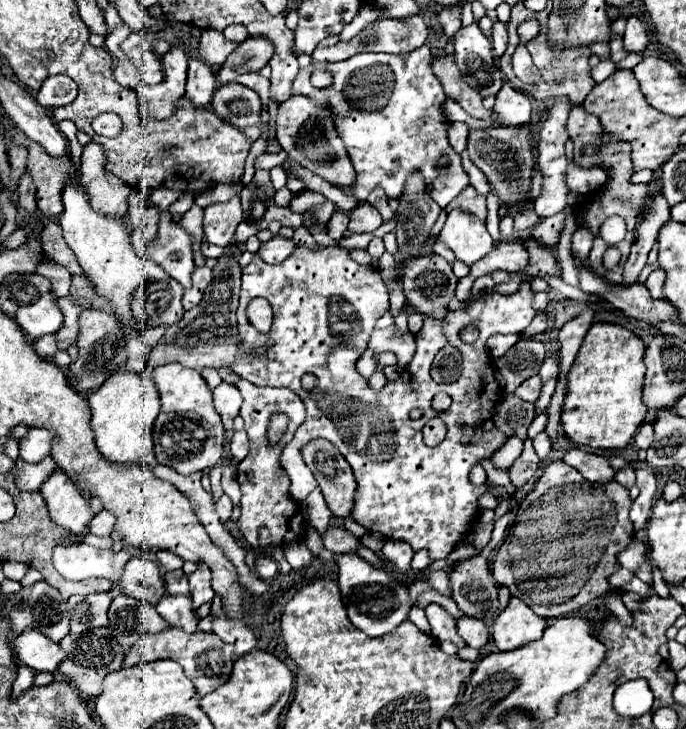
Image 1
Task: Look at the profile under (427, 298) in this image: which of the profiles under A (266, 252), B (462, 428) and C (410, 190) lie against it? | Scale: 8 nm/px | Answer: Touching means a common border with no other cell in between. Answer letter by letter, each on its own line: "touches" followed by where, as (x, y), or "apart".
A: apart
B: touches (437, 317)
C: touches (416, 255)

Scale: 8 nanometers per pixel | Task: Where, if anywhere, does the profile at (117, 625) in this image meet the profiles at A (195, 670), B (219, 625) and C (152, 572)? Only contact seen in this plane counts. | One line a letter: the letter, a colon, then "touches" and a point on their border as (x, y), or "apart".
A: touches (145, 633)
B: apart
C: touches (138, 599)

